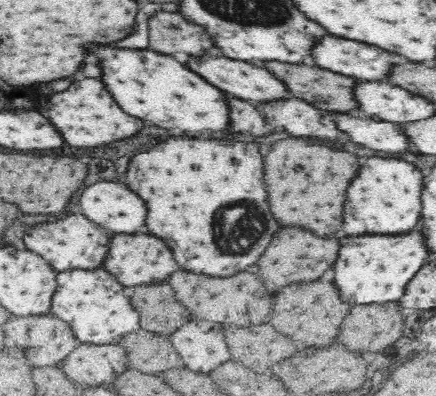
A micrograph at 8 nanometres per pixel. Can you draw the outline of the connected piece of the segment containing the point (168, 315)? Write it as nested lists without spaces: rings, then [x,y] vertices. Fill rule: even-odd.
[[[167,283],[135,287],[129,301],[140,315],[141,327],[147,331],[170,335],[186,324],[185,318],[181,319],[186,309],[173,303],[173,291]]]

